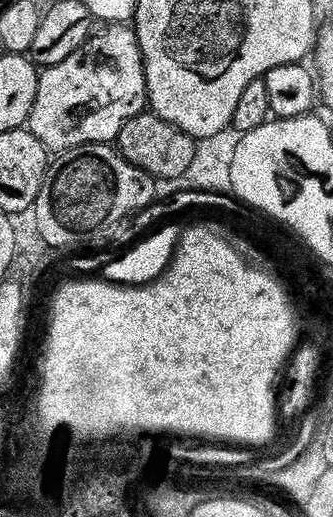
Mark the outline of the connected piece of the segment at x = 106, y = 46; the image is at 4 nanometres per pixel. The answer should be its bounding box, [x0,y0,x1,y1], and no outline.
[27,24,147,152]

